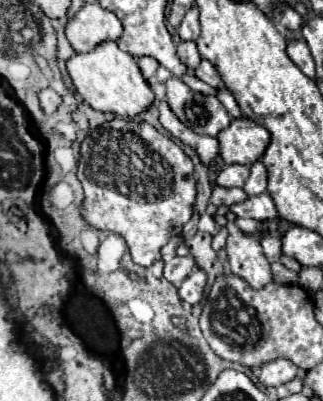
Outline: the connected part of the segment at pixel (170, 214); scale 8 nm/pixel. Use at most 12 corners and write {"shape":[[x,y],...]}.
{"shape":[[143,120],[81,144],[83,218],[151,266],[195,204],[193,162]]}

